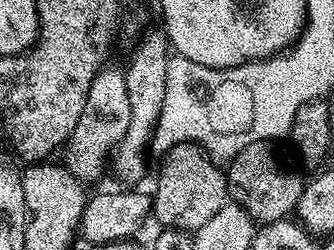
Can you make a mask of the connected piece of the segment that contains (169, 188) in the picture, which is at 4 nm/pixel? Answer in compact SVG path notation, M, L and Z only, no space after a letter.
M176 142L166 151L164 159L167 160L159 171L159 180L153 190L153 219L159 222L160 228L197 232L213 213L229 202L224 168L214 158L211 160L203 149L198 143Z

